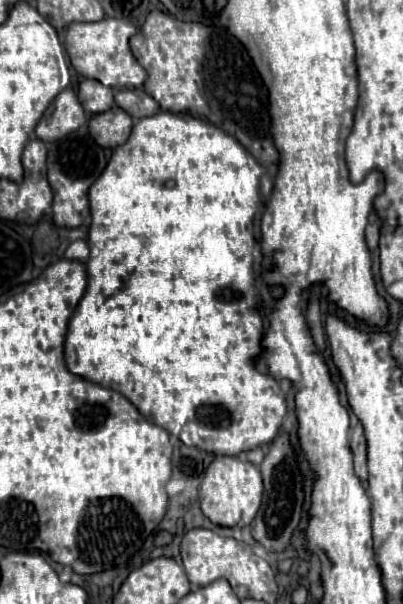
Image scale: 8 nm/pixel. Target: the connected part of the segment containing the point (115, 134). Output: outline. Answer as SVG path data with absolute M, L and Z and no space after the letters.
M113 106L111 110L103 114L95 114L89 120L89 132L93 140L103 148L117 148L121 146L133 128L133 120L125 110L119 110L119 106Z

